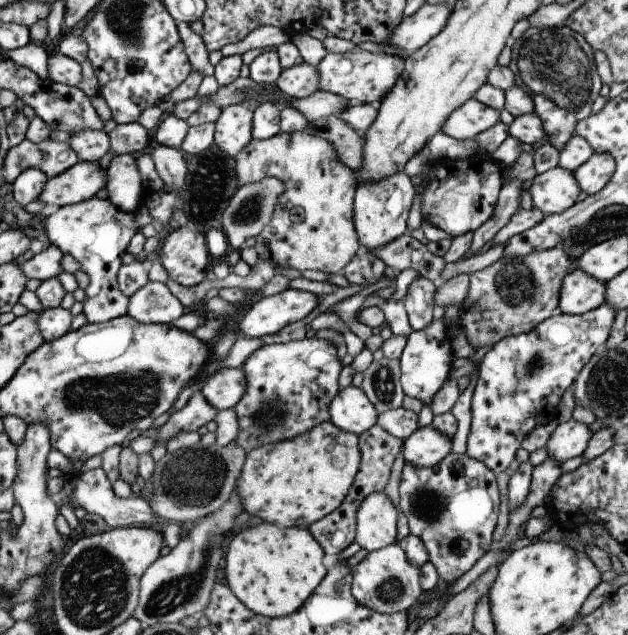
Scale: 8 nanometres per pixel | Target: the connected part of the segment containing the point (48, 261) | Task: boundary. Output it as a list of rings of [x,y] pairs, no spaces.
[[[50,244],[44,251],[40,251],[38,255],[34,255],[29,261],[18,265],[27,280],[37,279],[42,282],[57,277],[63,272],[59,263],[62,255],[58,247]]]

